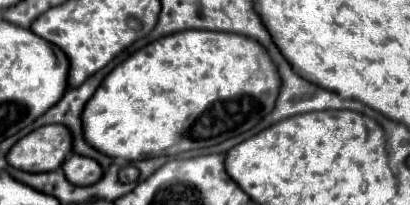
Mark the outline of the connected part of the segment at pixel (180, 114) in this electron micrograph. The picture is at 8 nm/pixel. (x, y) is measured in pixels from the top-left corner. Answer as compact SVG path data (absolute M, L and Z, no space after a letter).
M210 30L176 32L150 42L102 80L82 112L84 140L98 152L128 162L208 148L256 126L274 108L278 90L276 66L256 40Z

